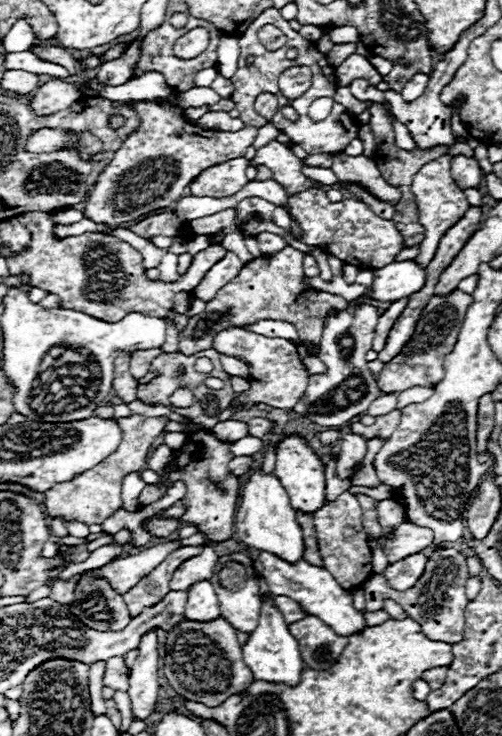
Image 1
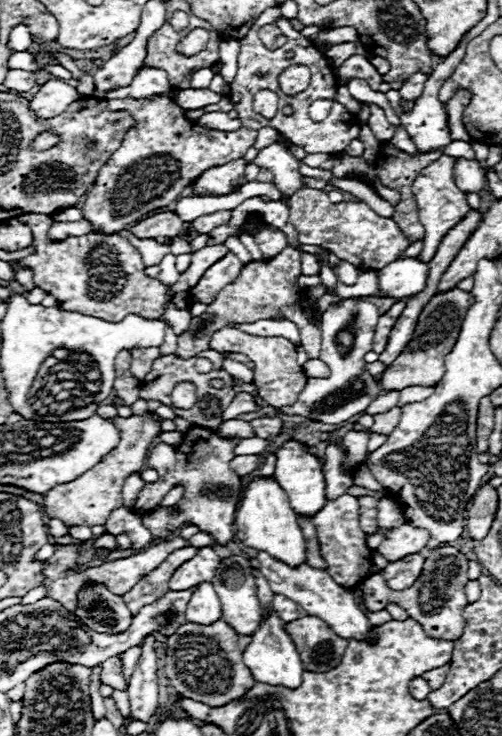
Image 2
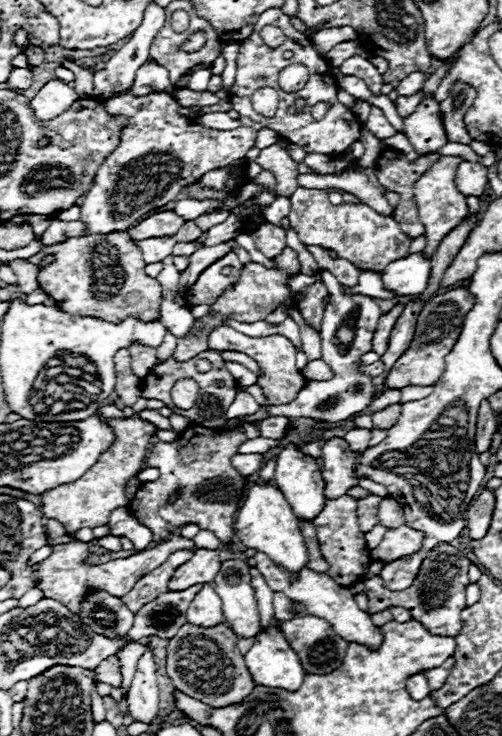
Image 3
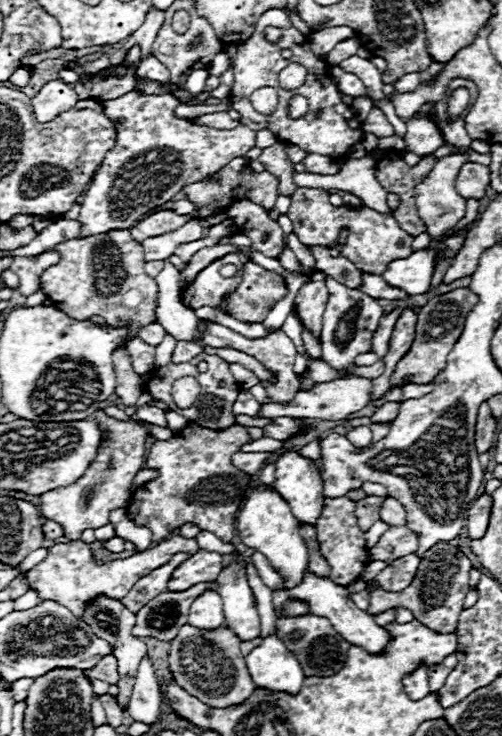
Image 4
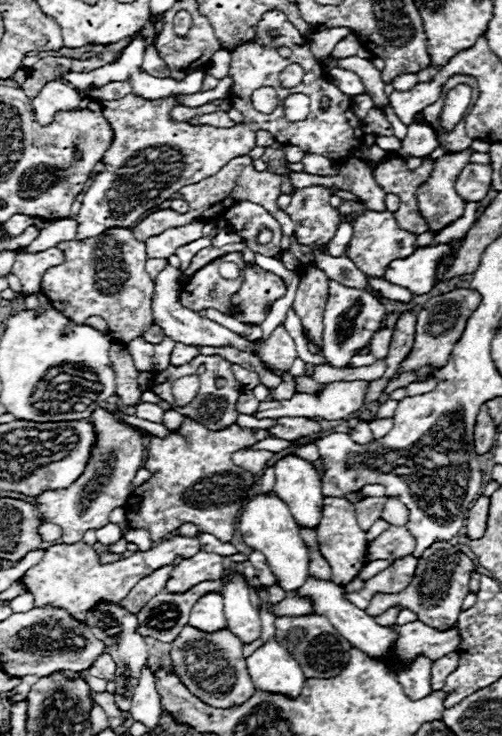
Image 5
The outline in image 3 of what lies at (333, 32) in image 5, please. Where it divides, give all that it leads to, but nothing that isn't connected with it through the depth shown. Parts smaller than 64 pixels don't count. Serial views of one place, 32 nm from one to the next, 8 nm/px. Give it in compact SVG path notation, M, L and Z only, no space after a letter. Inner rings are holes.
M340 26L340 28L324 28L324 30L318 30L316 34L310 36L310 42L312 42L312 48L324 56L328 50L332 50L336 44L340 42L346 42L346 40L358 40L358 32L350 26Z

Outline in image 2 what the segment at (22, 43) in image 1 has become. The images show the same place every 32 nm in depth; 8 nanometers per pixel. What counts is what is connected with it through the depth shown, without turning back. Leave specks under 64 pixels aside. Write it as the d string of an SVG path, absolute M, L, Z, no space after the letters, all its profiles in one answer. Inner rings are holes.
M18 24L18 28L14 28L14 32L10 34L10 48L22 52L22 50L28 50L30 44L32 44L32 36L28 28L24 24Z

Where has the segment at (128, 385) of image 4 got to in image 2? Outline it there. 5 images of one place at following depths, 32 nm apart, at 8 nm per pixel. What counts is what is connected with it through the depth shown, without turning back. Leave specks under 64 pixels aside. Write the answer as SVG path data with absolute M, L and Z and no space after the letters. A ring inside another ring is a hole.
M122 350L116 354L116 382L114 382L114 390L118 394L118 398L122 398L122 402L126 406L134 404L138 400L138 388L140 388L140 380L136 376L130 374L130 352Z

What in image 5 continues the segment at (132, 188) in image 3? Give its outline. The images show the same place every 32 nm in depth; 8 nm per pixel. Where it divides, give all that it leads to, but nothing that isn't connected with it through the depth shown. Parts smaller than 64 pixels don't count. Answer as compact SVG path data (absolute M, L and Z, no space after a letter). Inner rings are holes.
M128 94L122 100L104 100L102 110L106 120L110 122L110 128L114 132L114 140L110 148L104 152L106 170L98 174L92 180L92 186L82 196L82 208L78 216L74 218L78 222L76 240L86 240L92 236L98 236L100 232L114 228L114 226L128 226L132 228L140 216L162 204L164 200L170 200L180 188L196 184L208 176L214 176L222 166L226 166L236 156L246 156L256 146L256 134L246 124L236 124L232 128L214 128L214 126L192 126L188 122L172 122L168 112L176 106L174 98L168 100L156 100L146 102L138 100L136 96Z

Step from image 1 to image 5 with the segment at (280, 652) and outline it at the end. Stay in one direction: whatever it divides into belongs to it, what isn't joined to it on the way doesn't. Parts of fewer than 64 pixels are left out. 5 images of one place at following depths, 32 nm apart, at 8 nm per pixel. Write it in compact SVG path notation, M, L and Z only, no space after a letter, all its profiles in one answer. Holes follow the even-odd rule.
M276 640L248 656L246 664L256 690L284 694L292 700L300 696L306 680L302 668Z

